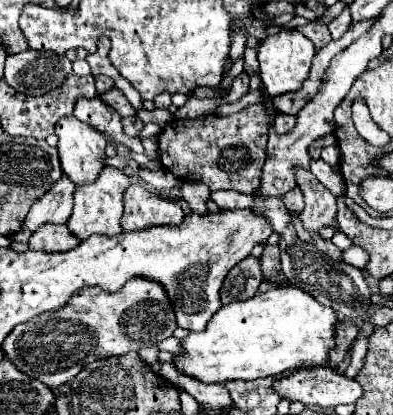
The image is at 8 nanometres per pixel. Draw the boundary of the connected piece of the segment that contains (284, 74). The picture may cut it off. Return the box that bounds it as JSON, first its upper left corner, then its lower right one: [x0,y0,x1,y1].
[258,30,316,96]

